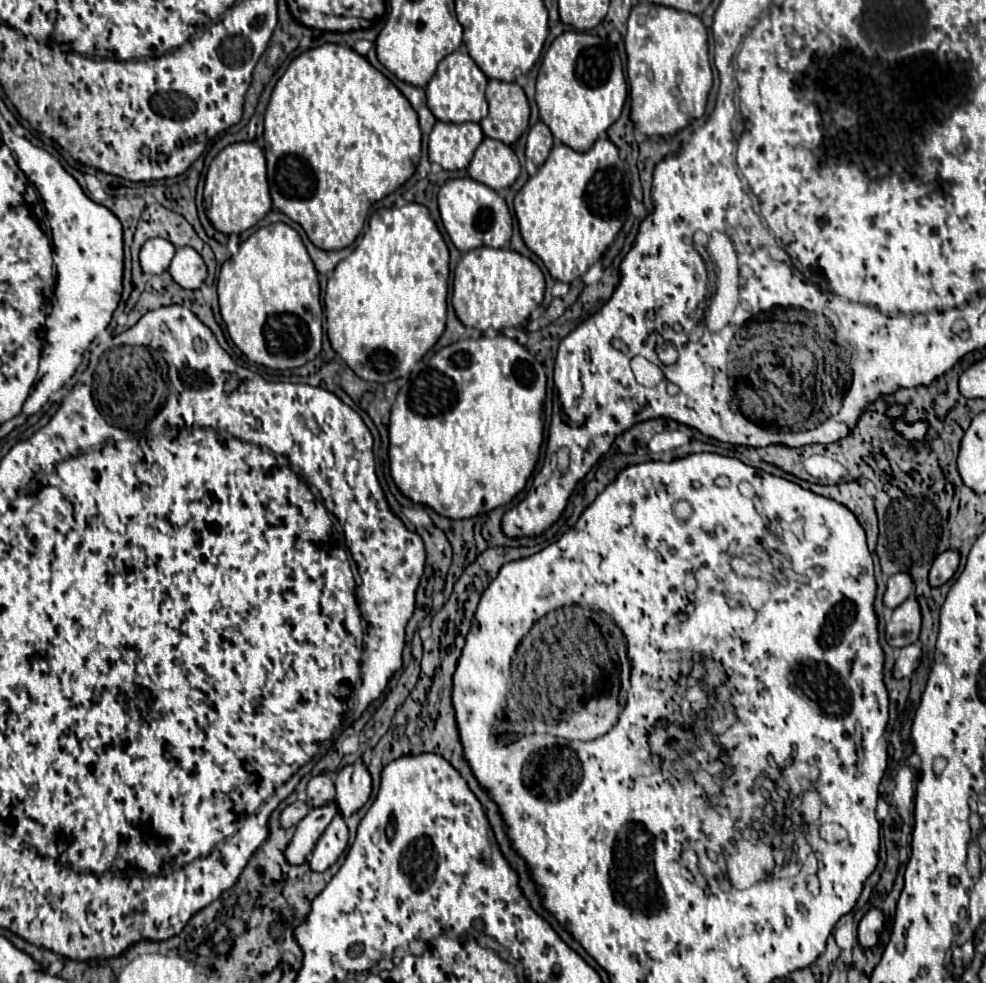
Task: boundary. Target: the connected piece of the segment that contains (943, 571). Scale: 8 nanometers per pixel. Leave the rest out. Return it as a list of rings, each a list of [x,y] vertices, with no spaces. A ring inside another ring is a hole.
[[[946,550],[946,552],[942,552],[934,560],[934,564],[932,564],[930,584],[932,586],[940,586],[946,580],[950,580],[952,574],[958,570],[958,564],[960,564],[960,552],[958,550]]]

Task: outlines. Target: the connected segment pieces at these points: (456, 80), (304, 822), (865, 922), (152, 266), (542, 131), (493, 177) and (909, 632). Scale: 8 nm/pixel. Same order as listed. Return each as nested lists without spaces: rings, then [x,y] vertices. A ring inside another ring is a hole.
[[[456,50],[448,54],[440,64],[436,74],[426,84],[428,108],[442,122],[480,122],[488,114],[488,102],[484,98],[488,78],[476,66],[466,50]]]
[[[328,802],[326,806],[314,806],[310,812],[298,822],[292,842],[286,848],[286,860],[290,864],[302,864],[308,856],[308,852],[314,848],[316,840],[322,836],[326,826],[332,822],[332,818],[338,814],[336,802]]]
[[[870,908],[858,926],[858,940],[864,948],[876,946],[880,932],[884,930],[884,914],[878,908]]]
[[[164,238],[146,240],[146,244],[140,250],[142,270],[148,274],[162,274],[170,266],[174,252],[176,248],[170,246],[170,242],[166,242]]]
[[[538,120],[528,132],[526,158],[530,158],[536,166],[544,164],[544,160],[548,158],[548,152],[552,148],[552,142],[554,142],[554,138],[552,138],[550,128],[542,120]]]
[[[484,138],[474,152],[468,174],[494,190],[502,190],[518,178],[520,160],[508,144],[494,138]]]
[[[910,596],[906,598],[906,602],[902,602],[902,606],[894,608],[892,618],[886,624],[886,642],[898,648],[918,642],[920,622],[922,622],[922,616],[920,616],[918,600]]]

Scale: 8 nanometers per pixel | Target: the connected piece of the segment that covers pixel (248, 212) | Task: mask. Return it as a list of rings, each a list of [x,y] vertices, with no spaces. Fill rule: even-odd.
[[[234,142],[214,158],[204,184],[204,208],[214,228],[224,234],[240,234],[266,216],[272,208],[272,198],[268,192],[264,150],[258,144]]]

